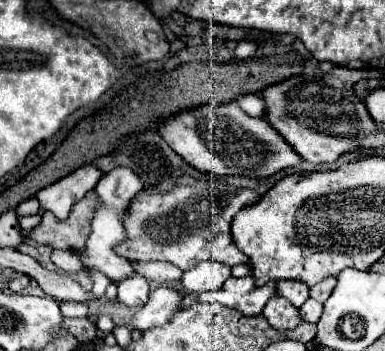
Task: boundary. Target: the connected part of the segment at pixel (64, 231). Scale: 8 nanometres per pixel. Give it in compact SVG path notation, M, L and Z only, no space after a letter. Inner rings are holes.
M91 190L85 198L73 204L73 210L67 220L57 220L51 212L43 212L41 224L29 232L21 230L21 234L25 238L31 238L39 244L47 244L51 248L81 252L91 234L91 220L97 206L99 206L99 198Z

